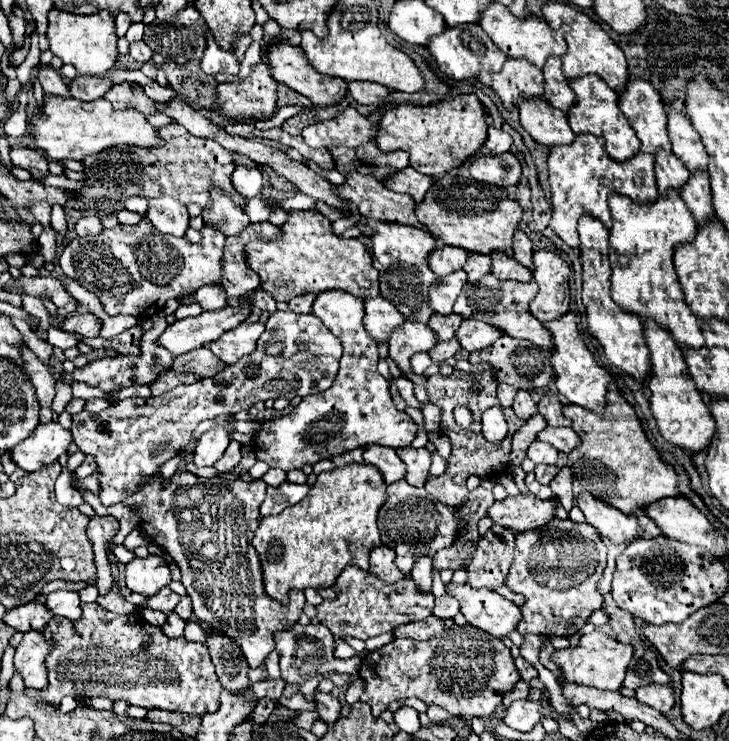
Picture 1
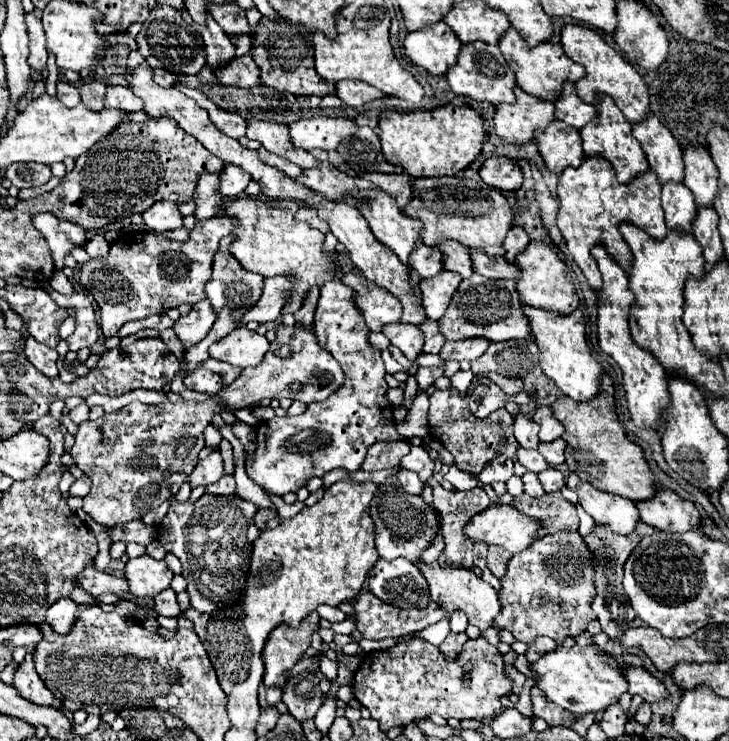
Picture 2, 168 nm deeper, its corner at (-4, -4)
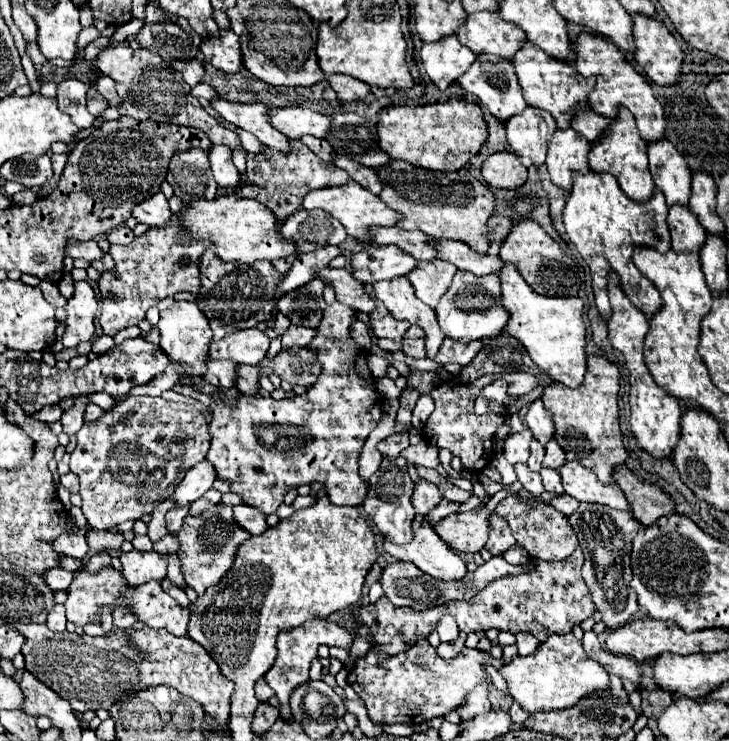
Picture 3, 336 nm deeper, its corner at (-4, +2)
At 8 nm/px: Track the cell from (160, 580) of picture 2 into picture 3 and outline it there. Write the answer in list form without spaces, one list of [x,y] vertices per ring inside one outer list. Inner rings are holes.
[[[131,550],[119,556],[123,576],[131,586],[139,586],[149,580],[163,580],[167,576],[167,558],[159,552]]]

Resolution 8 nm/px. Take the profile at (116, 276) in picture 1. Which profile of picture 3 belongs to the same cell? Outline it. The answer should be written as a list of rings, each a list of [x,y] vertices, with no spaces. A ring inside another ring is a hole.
[[[175,224],[165,228],[149,228],[129,246],[111,246],[115,272],[105,272],[99,280],[103,298],[99,324],[103,332],[107,336],[115,336],[119,330],[139,324],[151,306],[167,296],[175,296],[177,292],[199,294],[199,256],[207,246],[207,242],[195,242],[187,238],[187,234]]]

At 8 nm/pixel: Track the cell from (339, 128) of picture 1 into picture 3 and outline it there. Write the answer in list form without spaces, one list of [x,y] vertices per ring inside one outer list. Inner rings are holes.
[[[303,106],[271,108],[269,122],[287,138],[301,138],[303,134],[323,138],[331,126],[331,118]]]

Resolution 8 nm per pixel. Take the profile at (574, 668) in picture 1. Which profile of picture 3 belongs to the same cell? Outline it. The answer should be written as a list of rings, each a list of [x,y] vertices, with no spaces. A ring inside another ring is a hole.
[[[551,634],[551,638],[541,642],[533,654],[513,656],[509,664],[499,668],[499,674],[507,682],[507,696],[513,698],[527,714],[571,708],[589,692],[605,690],[609,686],[607,670],[585,654],[581,640],[577,640],[573,634]]]

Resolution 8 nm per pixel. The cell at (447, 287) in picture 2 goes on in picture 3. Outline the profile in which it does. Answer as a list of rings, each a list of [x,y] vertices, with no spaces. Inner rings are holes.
[[[431,260],[431,262],[417,262],[415,270],[407,274],[407,280],[411,280],[411,286],[415,288],[415,294],[421,302],[435,308],[445,294],[447,286],[453,280],[453,274],[457,272],[455,266],[443,260]]]

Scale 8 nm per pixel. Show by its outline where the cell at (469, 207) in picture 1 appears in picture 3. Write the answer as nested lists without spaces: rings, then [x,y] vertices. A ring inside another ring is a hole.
[[[391,160],[387,166],[377,168],[379,182],[383,182],[383,190],[379,198],[399,212],[403,218],[399,228],[407,230],[421,230],[429,238],[449,238],[461,240],[471,246],[475,252],[485,254],[489,248],[487,240],[487,220],[493,214],[495,196],[493,192],[475,180],[471,174],[459,172],[437,172],[437,170],[423,170],[419,166],[411,166],[407,162]]]

